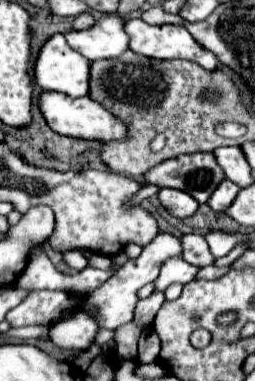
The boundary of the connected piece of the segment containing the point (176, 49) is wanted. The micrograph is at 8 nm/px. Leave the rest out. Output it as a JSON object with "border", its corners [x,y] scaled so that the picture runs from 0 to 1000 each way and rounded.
{"border":[[[498,50],[490,55],[498,92],[514,97],[506,129],[631,160],[671,155],[733,155],[788,171],[812,186],[835,186],[859,160],[835,139],[804,134],[765,113],[749,87],[702,66],[576,66],[561,50]]]}

